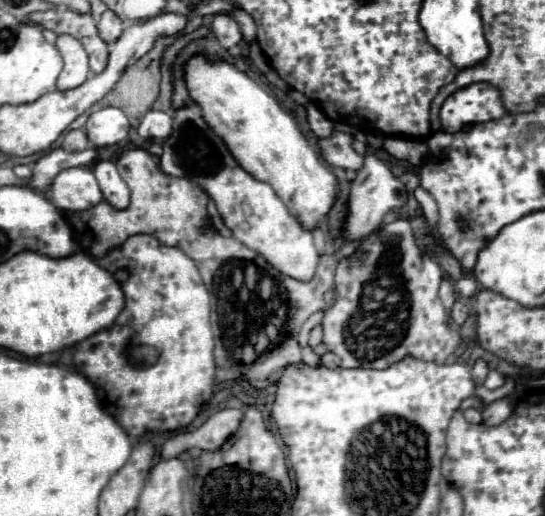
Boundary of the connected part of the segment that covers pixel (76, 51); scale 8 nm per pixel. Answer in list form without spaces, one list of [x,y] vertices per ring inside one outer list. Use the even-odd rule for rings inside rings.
[[[60,35],[56,47],[64,59],[64,69],[58,77],[58,89],[66,91],[82,85],[90,73],[88,53],[84,51],[82,43],[72,35]]]

